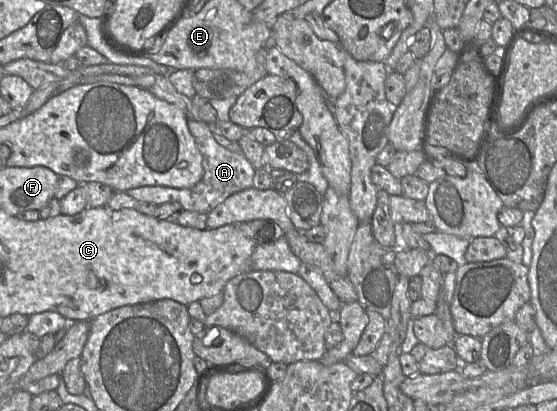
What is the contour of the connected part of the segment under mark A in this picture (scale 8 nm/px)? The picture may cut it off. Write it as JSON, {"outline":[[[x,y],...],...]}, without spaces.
{"outline":[[[187,119],[187,126],[194,137],[196,146],[202,155],[204,174],[192,188],[178,189],[165,186],[141,186],[125,191],[139,202],[161,205],[178,202],[184,210],[208,214],[230,195],[253,187],[256,169],[243,153],[232,152],[215,141],[210,126],[200,120]]]}

